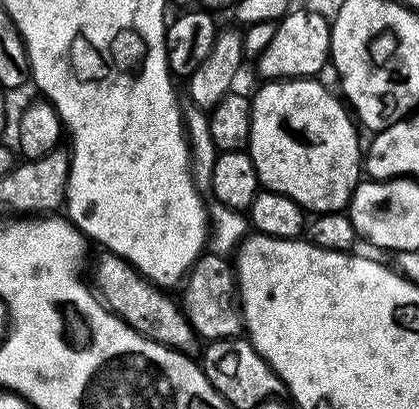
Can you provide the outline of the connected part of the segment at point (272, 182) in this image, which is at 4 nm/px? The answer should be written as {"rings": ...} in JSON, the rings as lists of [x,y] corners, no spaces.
{"rings":[[[315,78],[267,80],[262,85],[251,98],[249,143],[260,187],[289,196],[307,212],[342,211],[361,181],[360,131],[348,107]]]}

